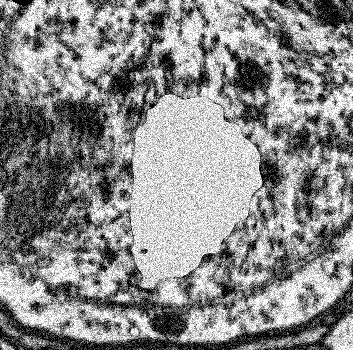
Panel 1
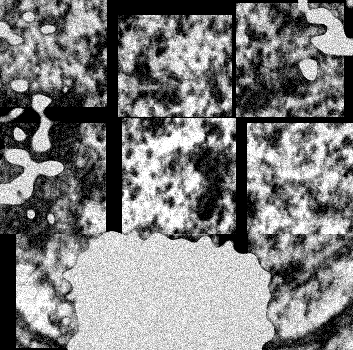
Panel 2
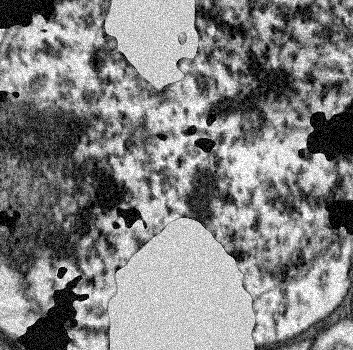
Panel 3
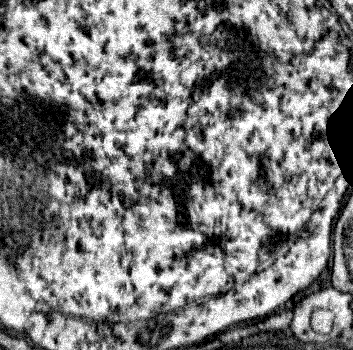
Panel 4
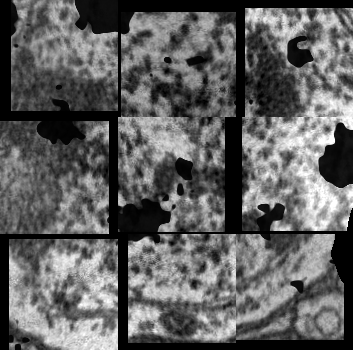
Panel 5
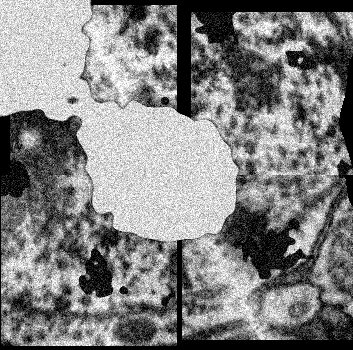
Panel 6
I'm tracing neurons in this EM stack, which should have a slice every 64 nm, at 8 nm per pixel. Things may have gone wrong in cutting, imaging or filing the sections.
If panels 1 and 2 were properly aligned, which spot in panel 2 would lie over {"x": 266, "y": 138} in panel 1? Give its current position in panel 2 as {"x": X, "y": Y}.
{"x": 277, "y": 161}

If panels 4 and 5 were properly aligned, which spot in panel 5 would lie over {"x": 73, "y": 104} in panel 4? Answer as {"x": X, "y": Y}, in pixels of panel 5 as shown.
{"x": 111, "y": 87}

